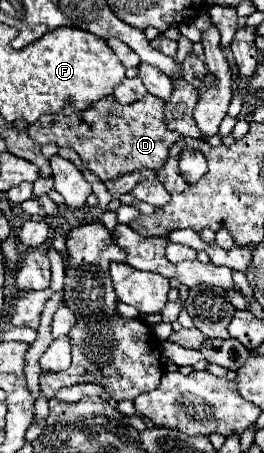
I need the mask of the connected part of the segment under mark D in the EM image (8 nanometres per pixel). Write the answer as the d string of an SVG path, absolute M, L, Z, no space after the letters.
M145 94L143 100L135 104L121 106L115 100L103 98L95 102L87 112L77 114L43 114L35 124L27 128L29 136L37 144L57 144L71 146L83 160L83 166L97 174L103 182L113 180L123 174L131 174L143 168L161 168L169 158L171 146L181 138L179 132L173 132L165 124L165 100Z

